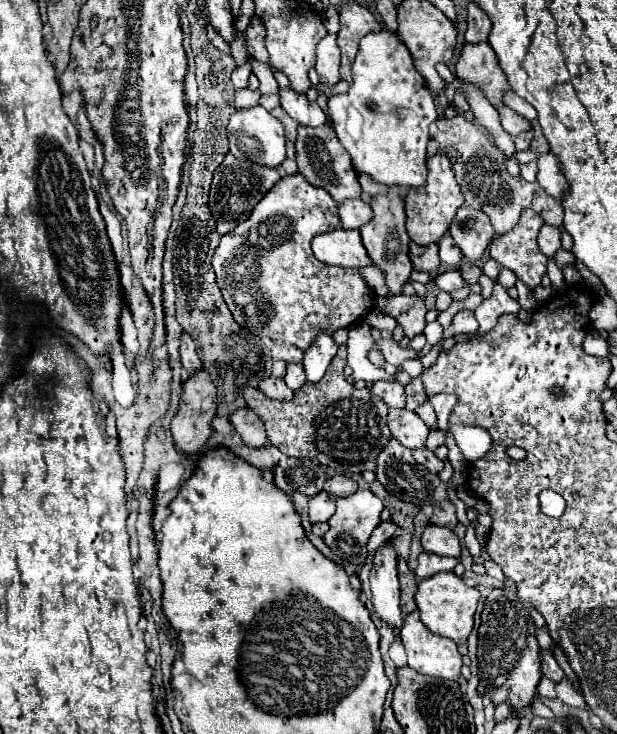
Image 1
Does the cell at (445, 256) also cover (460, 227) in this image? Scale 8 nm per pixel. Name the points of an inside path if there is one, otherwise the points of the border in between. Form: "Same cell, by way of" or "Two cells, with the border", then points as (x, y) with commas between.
Two cells, with the border (449, 232), (449, 236), (454, 240), (454, 243), (458, 246), (458, 249), (460, 250), (462, 263)

